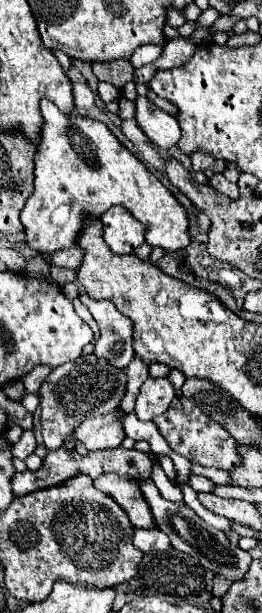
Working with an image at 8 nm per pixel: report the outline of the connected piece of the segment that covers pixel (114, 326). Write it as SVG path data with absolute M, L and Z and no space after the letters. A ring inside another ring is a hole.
M87 293L79 295L99 325L99 339L95 341L95 355L107 359L115 367L127 367L133 353L133 321L129 321L111 301L95 301Z

